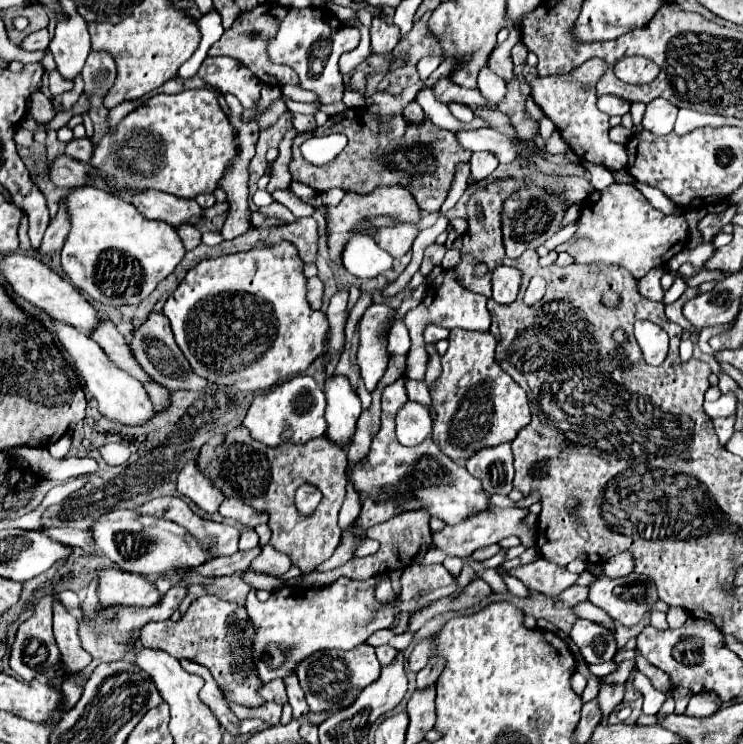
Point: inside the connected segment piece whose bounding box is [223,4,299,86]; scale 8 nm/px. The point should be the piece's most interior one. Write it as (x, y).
(247, 40)

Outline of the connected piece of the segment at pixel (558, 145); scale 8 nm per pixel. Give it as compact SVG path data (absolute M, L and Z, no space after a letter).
M557 132L545 142L545 146L547 146L545 150L547 150L549 154L559 154L559 152L565 152L565 150L567 150L567 144L563 142L563 138L561 138Z

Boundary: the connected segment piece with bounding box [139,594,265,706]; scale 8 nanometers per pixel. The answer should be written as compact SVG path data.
M205 594L193 600L189 610L177 622L169 618L169 620L145 624L141 628L139 642L149 648L165 650L177 660L187 658L193 662L201 662L205 668L211 670L213 678L217 680L229 702L241 706L261 706L265 700L257 696L257 688L261 686L261 680L253 670L251 638L253 638L253 626L247 618L245 606L237 606L233 602L225 602L217 596Z

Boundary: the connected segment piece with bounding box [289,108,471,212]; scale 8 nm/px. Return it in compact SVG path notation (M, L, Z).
M365 108L345 110L345 112L357 112L357 132L351 132L351 118L335 116L329 120L329 124L323 126L323 134L329 132L345 132L349 138L349 144L345 150L331 160L329 164L317 168L303 160L299 146L305 138L311 134L297 134L293 138L293 158L289 162L289 172L295 182L309 184L311 188L323 192L329 188L341 188L345 192L371 192L377 186L391 186L391 184L403 184L409 188L409 192L415 196L421 210L427 212L439 212L441 204L447 198L455 164L457 162L469 162L471 152L463 150L459 142L455 140L455 134L451 130L441 130L433 126L429 120L425 120L423 126L415 126L407 122L403 116L395 116L391 122L389 132L381 132L375 118Z

